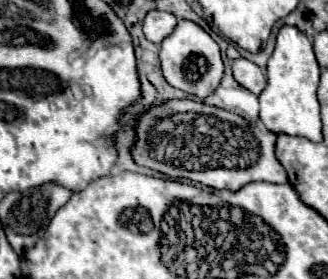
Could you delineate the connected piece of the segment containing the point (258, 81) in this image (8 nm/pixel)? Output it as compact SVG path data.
M243 57L233 61L233 77L239 85L243 85L245 89L249 89L255 95L259 95L267 85L265 71L261 67L257 67L255 63L243 59Z

